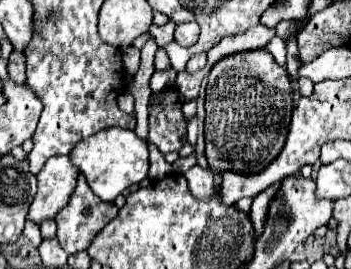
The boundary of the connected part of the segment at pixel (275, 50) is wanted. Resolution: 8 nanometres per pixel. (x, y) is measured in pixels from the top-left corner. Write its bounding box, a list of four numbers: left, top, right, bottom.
[264,36,286,66]

